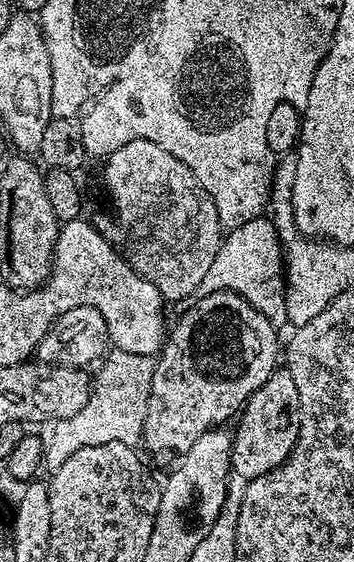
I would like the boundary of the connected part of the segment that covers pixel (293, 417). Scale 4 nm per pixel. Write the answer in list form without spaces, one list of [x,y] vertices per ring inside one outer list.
[[[276,368],[269,380],[247,397],[235,424],[231,440],[231,469],[237,476],[245,480],[265,476],[265,472],[273,472],[273,468],[290,458],[299,435],[299,393],[286,368]]]

